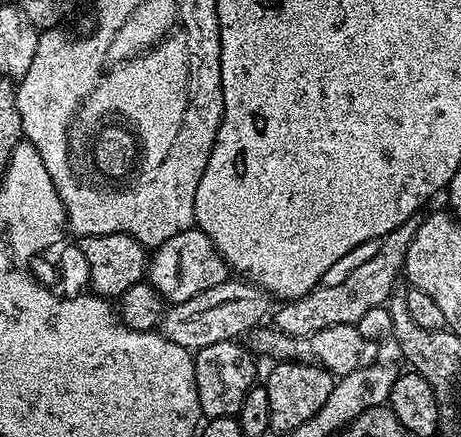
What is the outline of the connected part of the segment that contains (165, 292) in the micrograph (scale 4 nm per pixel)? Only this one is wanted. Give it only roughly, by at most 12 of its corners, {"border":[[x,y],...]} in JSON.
{"border":[[196,228],[152,251],[148,283],[169,304],[230,281]]}

